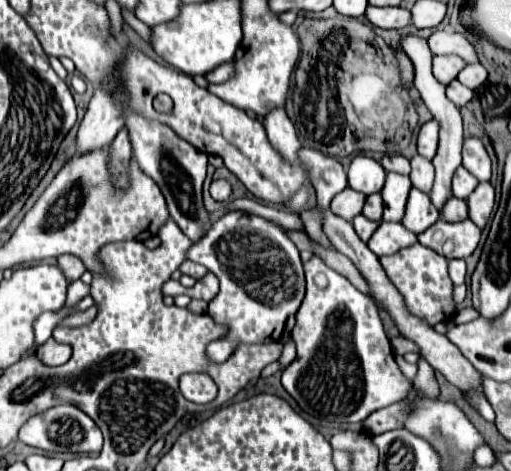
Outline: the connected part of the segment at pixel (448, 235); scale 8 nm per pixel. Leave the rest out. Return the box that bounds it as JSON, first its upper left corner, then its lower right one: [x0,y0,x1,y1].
[417,220,481,258]

